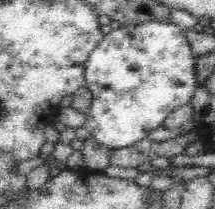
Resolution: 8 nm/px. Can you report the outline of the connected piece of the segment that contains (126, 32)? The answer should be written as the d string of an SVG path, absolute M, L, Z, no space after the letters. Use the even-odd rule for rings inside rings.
M172 20L125 24L105 35L85 62L85 86L93 97L84 122L89 134L110 149L125 148L147 138L174 108L191 103L197 88L196 60L185 31Z

